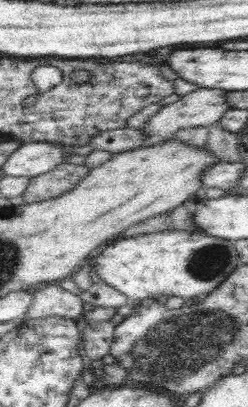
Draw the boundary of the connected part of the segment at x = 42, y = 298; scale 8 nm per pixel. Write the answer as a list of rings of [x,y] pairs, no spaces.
[[[50,284],[47,288],[33,294],[31,304],[22,320],[26,322],[58,316],[77,321],[78,317],[83,314],[83,303],[79,294],[69,293],[56,284]]]

